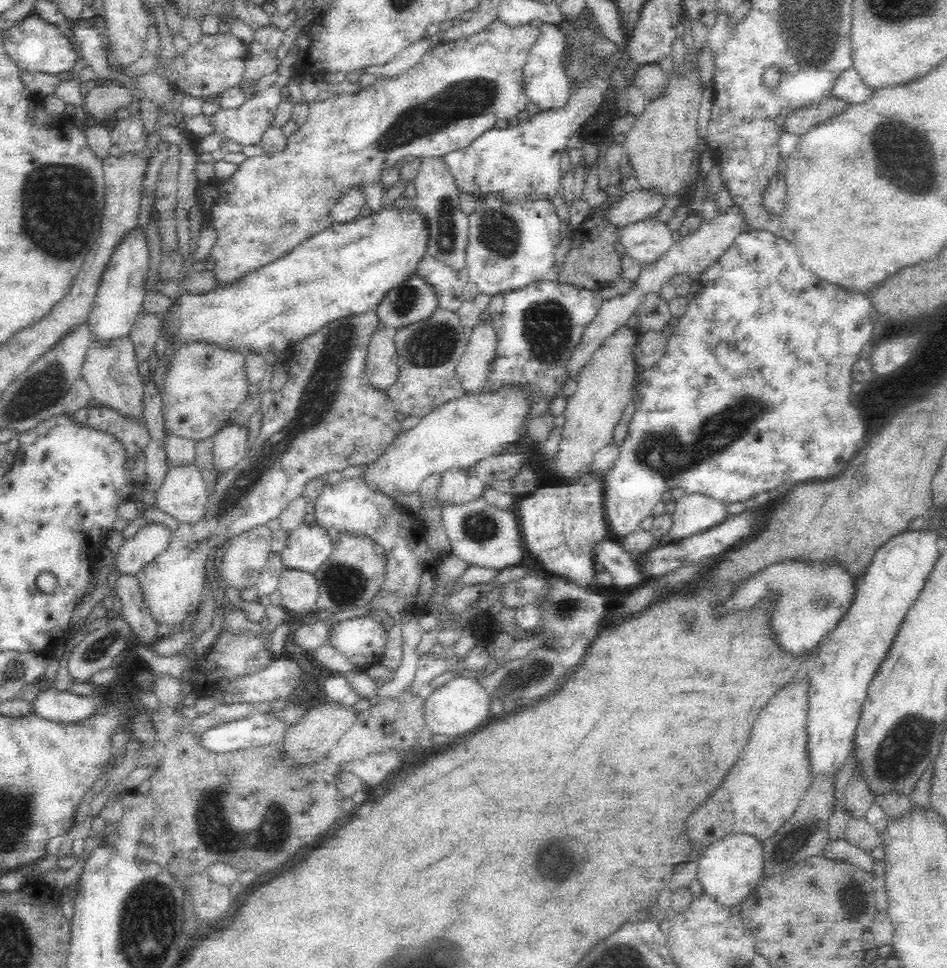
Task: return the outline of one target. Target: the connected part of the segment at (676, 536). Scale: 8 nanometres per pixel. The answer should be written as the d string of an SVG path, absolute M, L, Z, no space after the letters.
M698 492L685 493L675 501L675 508L671 514L672 526L664 537L660 538L666 542L681 541L683 538L704 532L730 516L726 503Z

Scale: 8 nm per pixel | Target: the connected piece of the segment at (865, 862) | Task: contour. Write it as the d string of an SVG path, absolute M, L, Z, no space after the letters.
M846 838L830 839L820 850L820 856L828 860L845 861L860 867L864 871L872 872L876 862L865 850L852 845Z

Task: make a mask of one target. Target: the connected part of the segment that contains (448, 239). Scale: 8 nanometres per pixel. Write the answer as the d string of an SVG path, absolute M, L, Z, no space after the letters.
M422 156L414 174L415 208L423 212L430 223L430 240L427 253L455 271L464 268L464 252L468 242L468 215L458 206L458 192L454 175L443 156Z

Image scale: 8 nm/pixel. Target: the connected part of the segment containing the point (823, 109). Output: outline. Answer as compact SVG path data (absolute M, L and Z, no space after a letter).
M832 96L818 103L791 110L783 128L787 132L803 135L817 124L826 122L834 116L840 116L847 107L846 100Z

